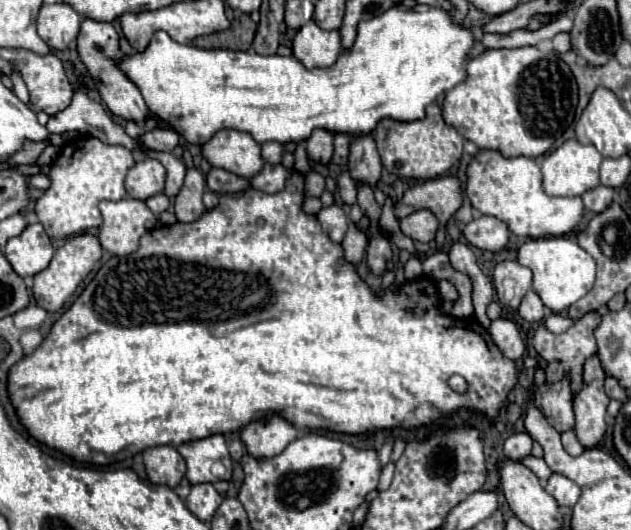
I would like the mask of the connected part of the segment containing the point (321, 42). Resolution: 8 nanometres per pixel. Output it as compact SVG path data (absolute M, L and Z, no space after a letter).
M314 20L306 22L294 36L294 56L308 68L332 66L342 52L338 30L322 30Z

